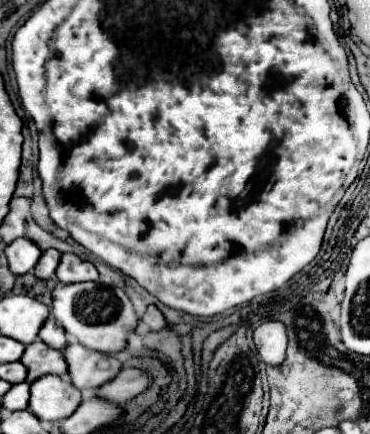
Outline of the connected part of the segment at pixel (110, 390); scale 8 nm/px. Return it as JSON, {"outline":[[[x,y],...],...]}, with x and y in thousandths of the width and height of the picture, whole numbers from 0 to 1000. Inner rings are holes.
{"outline":[[[349,846],[349,850],[332,850],[305,878],[268,892],[257,901],[257,910],[278,915],[289,924],[311,924],[311,929],[332,933],[349,919],[365,919],[370,910],[392,906],[414,882],[419,882],[419,873],[414,873],[414,864],[403,855]]]}

